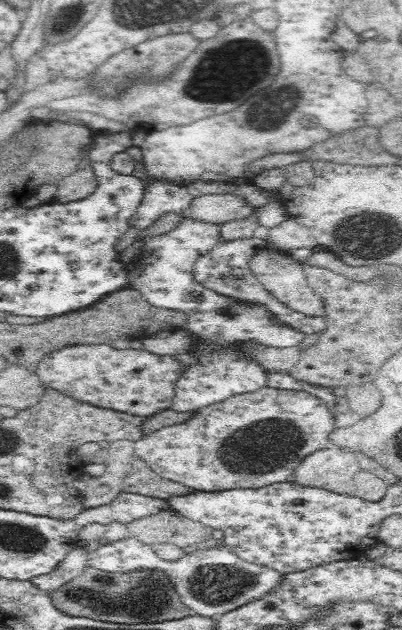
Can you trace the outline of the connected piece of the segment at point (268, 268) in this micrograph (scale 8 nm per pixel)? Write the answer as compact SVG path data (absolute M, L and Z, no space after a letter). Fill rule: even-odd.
M262 247L256 249L247 261L247 268L251 271L262 287L265 287L277 300L286 304L290 309L310 317L324 317L326 306L324 298L310 287L304 265L293 260L284 253Z

